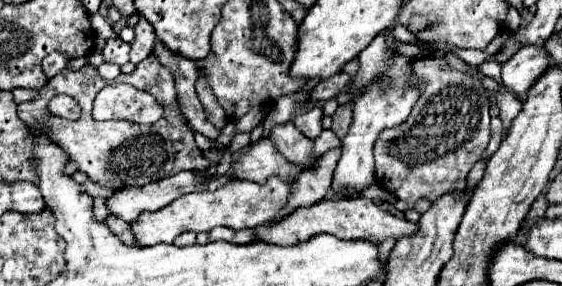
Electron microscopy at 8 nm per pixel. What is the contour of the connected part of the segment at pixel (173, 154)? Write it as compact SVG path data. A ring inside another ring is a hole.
M153 54L145 58L141 64L137 64L137 70L133 74L119 74L115 82L127 82L155 96L157 102L163 106L163 118L151 126L141 126L141 124L125 122L125 120L95 122L91 118L91 104L95 100L95 94L107 84L107 80L99 76L95 66L83 66L77 72L63 70L39 90L37 100L19 104L17 114L31 128L37 128L41 122L47 124L49 136L63 150L67 150L69 158L79 164L81 172L85 172L93 182L115 188L115 190L131 188L131 186L145 186L153 180L155 182L163 180L181 170L207 170L209 168L209 160L203 158L201 150L197 148L193 140L191 128L187 126L183 112L179 110L173 74L165 66L161 66L161 62ZM57 94L69 94L79 102L81 106L79 120L57 118L49 112L49 100Z

